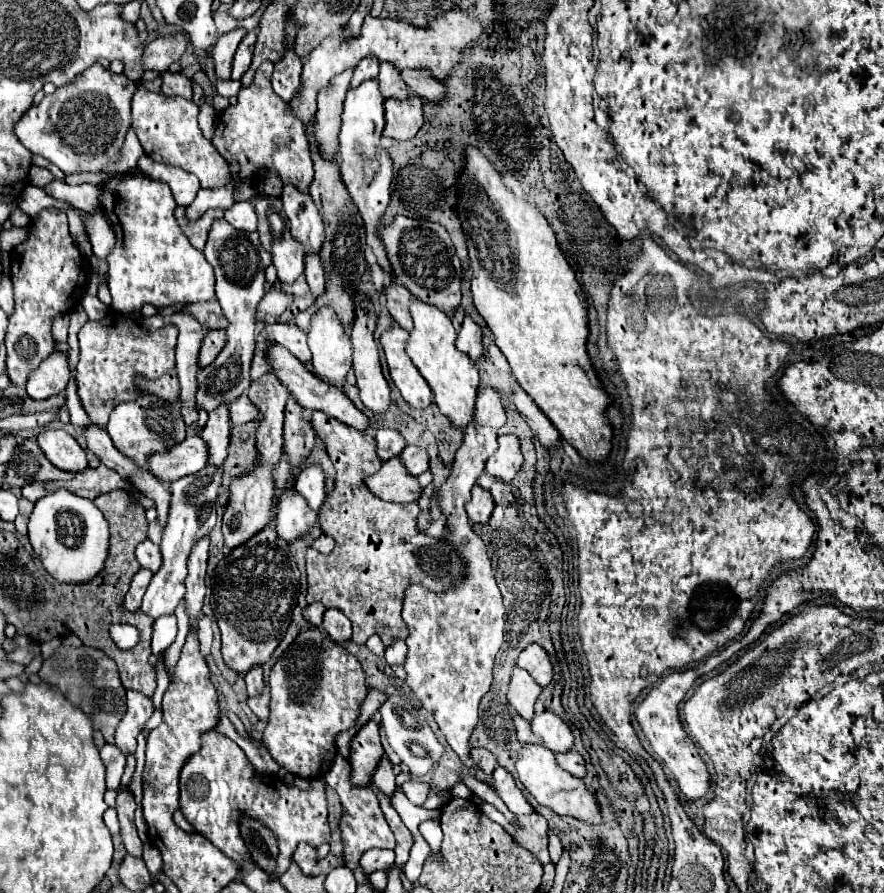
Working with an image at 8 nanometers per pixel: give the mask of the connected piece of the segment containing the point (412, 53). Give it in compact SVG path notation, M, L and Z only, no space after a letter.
M450 9L450 11L442 11L438 13L438 17L434 21L430 21L426 27L416 27L410 25L406 21L400 19L378 19L372 15L366 15L364 23L362 23L362 31L358 37L350 39L348 43L342 41L342 31L334 33L332 37L326 37L304 61L304 71L302 71L302 79L304 79L304 89L290 101L294 113L298 115L298 119L306 125L314 113L316 113L316 93L320 87L328 85L328 81L342 73L344 69L354 67L362 57L366 55L374 55L380 61L390 61L400 69L422 69L422 71L430 71L434 79L446 79L446 75L452 73L452 69L462 61L462 53L466 47L472 47L478 37L484 33L482 23L468 15L462 9Z

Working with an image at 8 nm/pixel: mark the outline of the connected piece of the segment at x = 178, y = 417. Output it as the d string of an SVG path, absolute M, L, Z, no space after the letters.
M140 395L136 401L120 403L112 413L106 425L108 435L114 441L114 447L122 451L128 459L132 459L138 467L148 467L148 459L154 453L166 453L174 445L182 443L186 437L186 425L178 405L170 405L156 395Z

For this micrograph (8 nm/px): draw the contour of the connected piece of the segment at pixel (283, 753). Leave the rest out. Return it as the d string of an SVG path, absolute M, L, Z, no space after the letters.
M306 629L284 651L284 657L278 659L278 663L272 667L270 691L272 691L270 719L262 737L266 747L270 749L270 755L292 775L304 779L324 777L326 771L330 769L330 763L336 757L336 743L334 743L336 735L340 731L354 727L360 713L360 701L364 701L368 693L360 663L344 647L334 645L334 641L322 629Z

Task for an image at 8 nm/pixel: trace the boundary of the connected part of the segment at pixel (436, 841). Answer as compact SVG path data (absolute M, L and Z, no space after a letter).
M424 821L420 825L420 833L422 837L428 841L432 853L436 855L438 861L442 861L442 855L440 855L440 843L442 843L442 829L440 829L440 823L438 821Z

